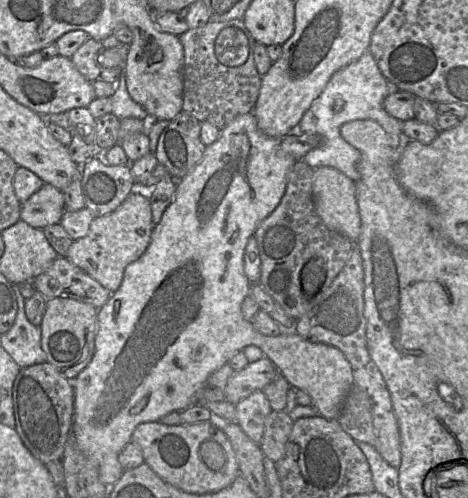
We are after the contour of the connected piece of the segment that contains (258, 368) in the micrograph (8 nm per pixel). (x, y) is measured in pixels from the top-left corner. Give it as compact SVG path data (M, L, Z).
M267 356L250 362L242 370L235 371L229 378L224 390L225 399L234 405L237 404L253 392L263 390L274 380L278 372Z

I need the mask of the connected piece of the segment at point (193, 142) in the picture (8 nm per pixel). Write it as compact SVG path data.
M182 112L161 132L154 155L176 180L183 179L202 159L206 146L200 139L201 123Z

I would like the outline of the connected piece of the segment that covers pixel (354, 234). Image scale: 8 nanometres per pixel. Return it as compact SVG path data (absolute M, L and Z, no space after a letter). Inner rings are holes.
M322 166L314 169L313 200L316 213L331 230L338 232L356 243L360 237L362 224L357 202L356 183L341 171Z

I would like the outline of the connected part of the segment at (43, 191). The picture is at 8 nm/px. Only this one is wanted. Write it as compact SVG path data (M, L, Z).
M44 184L37 192L21 203L20 220L38 229L60 223L65 212L62 190Z

